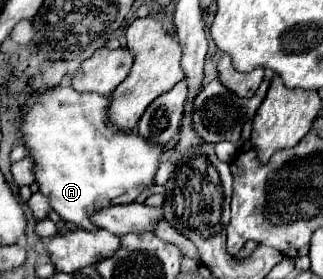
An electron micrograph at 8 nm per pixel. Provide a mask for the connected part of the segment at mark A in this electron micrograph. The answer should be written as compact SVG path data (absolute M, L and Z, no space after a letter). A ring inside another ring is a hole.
M56 88L44 92L24 114L22 132L30 156L36 162L36 182L40 190L50 196L52 208L60 214L64 222L72 222L82 230L98 232L100 228L92 222L92 214L112 204L132 204L136 198L154 186L154 176L158 172L164 148L152 146L148 140L140 138L136 130L122 132L108 124L108 108L112 98L100 94L82 94L74 88Z

